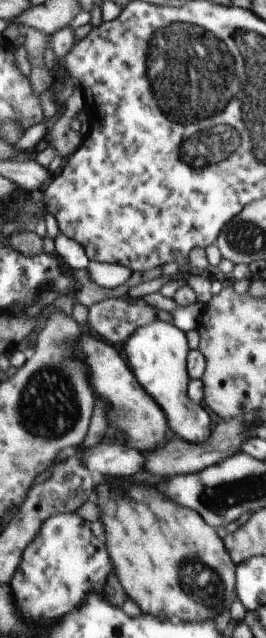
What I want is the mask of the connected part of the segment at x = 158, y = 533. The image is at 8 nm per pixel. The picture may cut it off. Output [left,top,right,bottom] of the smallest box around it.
[97,484,235,622]

